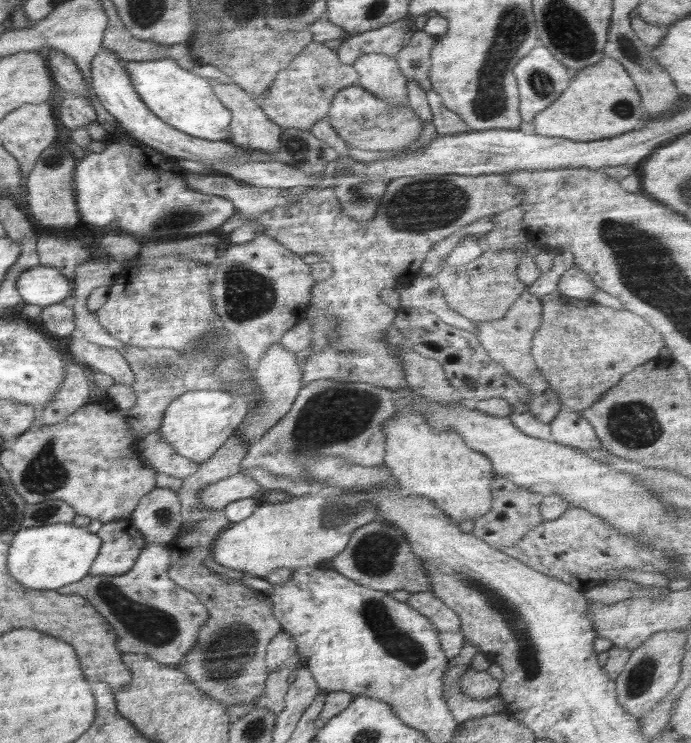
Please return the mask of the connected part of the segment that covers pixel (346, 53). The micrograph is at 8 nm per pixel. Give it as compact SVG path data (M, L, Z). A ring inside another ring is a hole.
M407 15L383 28L343 39L336 51L338 60L352 65L360 56L370 53L395 57L417 32L415 19L415 16Z

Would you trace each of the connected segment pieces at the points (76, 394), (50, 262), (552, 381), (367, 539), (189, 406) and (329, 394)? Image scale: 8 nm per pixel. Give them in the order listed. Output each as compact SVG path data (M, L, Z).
M72 362L66 367L64 382L60 384L54 400L42 408L40 425L56 424L86 405L90 389L84 372L84 366L80 363Z
M69 233L38 235L36 252L42 266L52 266L60 269L64 277L68 277L75 285L76 265L92 260L90 247L82 246L78 240L73 240Z
M542 296L544 320L530 341L536 366L563 407L586 410L636 367L660 355L664 340L640 316L567 296Z
M372 521L370 524L356 528L352 532L344 550L331 560L334 569L354 582L387 593L405 590L410 593L430 591L427 568L423 566L418 555L412 553L408 539L398 527L388 521Z
M196 390L184 392L168 404L158 430L173 450L196 464L209 460L244 423L249 413L248 397L228 391Z
M316 380L308 386L302 386L296 395L290 410L257 443L247 448L246 457L241 461L244 469L259 468L272 474L282 476L294 484L304 482L313 487L318 482L308 469L311 458L308 457L343 457L348 465L362 467L380 467L386 455L385 433L382 428L396 414L395 392L391 389L377 387L373 384L340 382L338 380Z

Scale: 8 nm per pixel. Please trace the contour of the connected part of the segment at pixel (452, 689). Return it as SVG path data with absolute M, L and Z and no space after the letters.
M465 641L460 652L447 661L446 670L442 676L443 697L448 704L448 711L457 723L490 715L498 715L504 709L502 695L499 693L486 699L473 699L462 693L460 679L466 669L471 668L474 656L479 653L478 647L470 641Z

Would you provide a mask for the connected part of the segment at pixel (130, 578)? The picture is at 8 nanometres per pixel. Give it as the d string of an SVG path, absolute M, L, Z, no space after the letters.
M148 544L140 551L134 567L121 576L86 575L78 582L60 587L57 591L63 595L83 596L116 631L116 647L123 653L148 655L161 665L176 667L184 659L184 655L194 647L198 639L200 627L208 619L207 608L194 593L177 585L167 576L170 563L170 548L162 544Z

